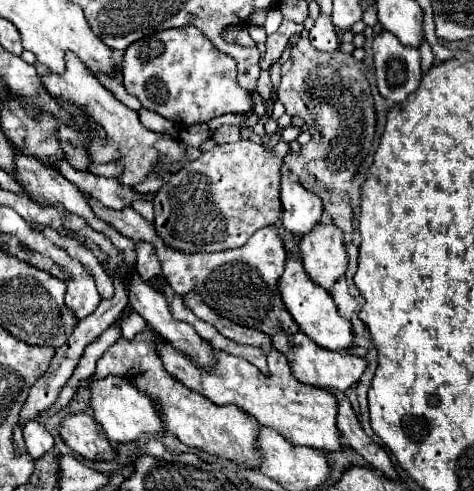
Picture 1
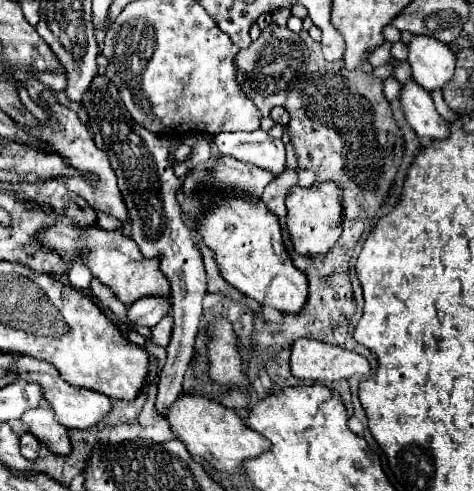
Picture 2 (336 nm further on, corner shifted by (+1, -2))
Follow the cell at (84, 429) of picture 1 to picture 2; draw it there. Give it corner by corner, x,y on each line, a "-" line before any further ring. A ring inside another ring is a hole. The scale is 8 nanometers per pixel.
44,407
28,409
22,415
22,423
26,431
36,435
36,439
40,439
40,443
46,445
52,453
58,453
58,455
70,453
68,429
54,419
52,409
44,409

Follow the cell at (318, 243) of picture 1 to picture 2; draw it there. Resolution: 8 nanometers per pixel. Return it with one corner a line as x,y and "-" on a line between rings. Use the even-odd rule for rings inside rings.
316,183
312,187
292,187
286,197
288,207
288,231
298,255
322,255
328,253
342,233
342,195
340,185
330,183

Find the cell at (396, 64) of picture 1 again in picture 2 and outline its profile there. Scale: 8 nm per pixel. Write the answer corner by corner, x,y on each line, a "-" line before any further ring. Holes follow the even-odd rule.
416,81
402,85
400,103
404,109
406,121
418,133
418,137
432,139
432,141
448,137
448,131
450,131
448,121
444,121
438,115
430,93
424,91
424,87
420,87

